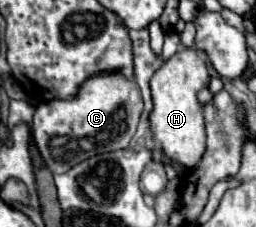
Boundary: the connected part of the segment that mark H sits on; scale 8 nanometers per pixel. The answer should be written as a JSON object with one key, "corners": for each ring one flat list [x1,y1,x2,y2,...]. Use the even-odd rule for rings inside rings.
{"corners":[[197,49,177,51,163,67,159,67,151,79,153,113,149,117,155,139,161,143,167,157,183,167,195,167,205,153,205,115,197,93,209,85,211,75,207,71,209,61]]}

